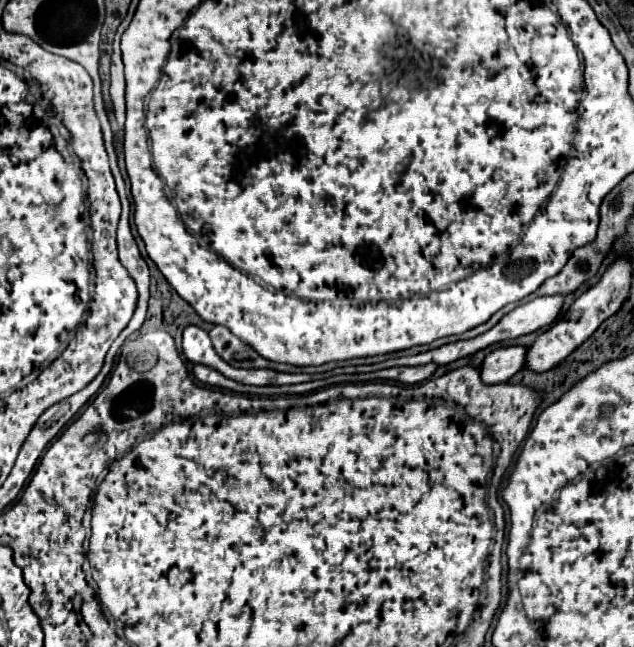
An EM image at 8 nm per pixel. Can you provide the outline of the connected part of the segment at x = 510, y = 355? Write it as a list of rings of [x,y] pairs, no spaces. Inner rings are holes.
[[[501,347],[491,351],[481,365],[481,381],[485,385],[507,383],[521,367],[525,359],[525,347]]]

